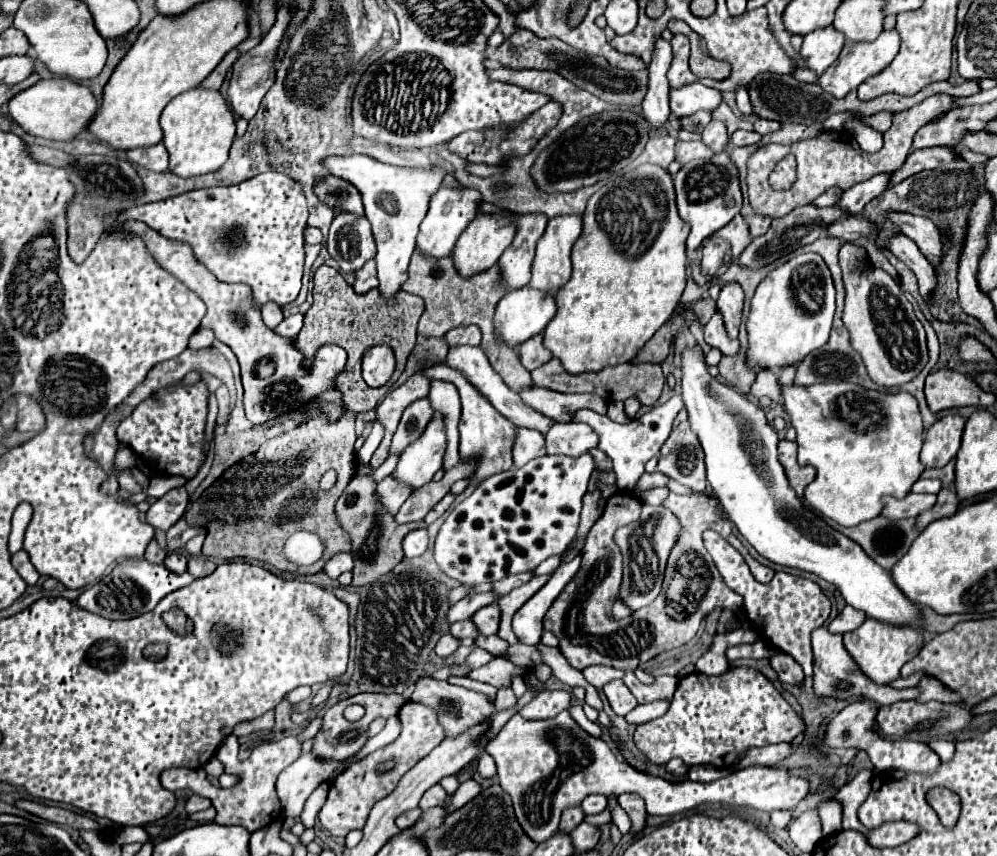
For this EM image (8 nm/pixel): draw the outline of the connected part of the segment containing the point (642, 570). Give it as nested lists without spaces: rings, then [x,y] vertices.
[[[643,505],[641,519],[635,523],[629,523],[621,529],[617,529],[617,545],[623,553],[623,583],[621,583],[621,593],[619,597],[627,603],[631,611],[637,611],[645,605],[649,605],[661,591],[663,585],[663,575],[667,567],[667,559],[675,543],[679,541],[681,535],[681,523],[679,519],[669,513],[667,507],[651,507]]]

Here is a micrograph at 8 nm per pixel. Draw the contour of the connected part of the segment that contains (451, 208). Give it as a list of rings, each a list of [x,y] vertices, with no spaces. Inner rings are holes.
[[[465,187],[463,191],[459,191],[459,189],[439,189],[435,193],[435,197],[431,199],[429,213],[427,213],[425,221],[421,223],[421,231],[417,235],[417,249],[419,249],[419,253],[425,255],[425,257],[433,257],[433,259],[449,257],[457,237],[475,219],[479,201],[481,201],[481,195],[475,189],[469,189],[469,187]]]

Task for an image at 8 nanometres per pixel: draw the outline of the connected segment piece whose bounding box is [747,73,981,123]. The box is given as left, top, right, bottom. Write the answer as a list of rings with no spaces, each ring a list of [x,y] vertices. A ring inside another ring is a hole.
[[[759,73],[751,83],[749,83],[749,97],[751,97],[751,105],[753,111],[763,117],[763,119],[775,119],[779,123],[815,123],[815,121],[825,121],[829,115],[839,113],[839,111],[855,111],[861,117],[873,115],[877,111],[905,111],[909,107],[915,107],[917,103],[921,103],[923,99],[935,95],[935,93],[947,93],[950,96],[966,97],[979,93],[981,91],[978,81],[966,80],[958,86],[949,85],[947,81],[939,81],[939,83],[931,83],[927,87],[923,87],[917,95],[913,97],[903,97],[903,95],[881,95],[869,101],[861,101],[857,97],[857,93],[849,93],[843,99],[835,99],[829,97],[829,93],[825,93],[817,83],[799,83],[797,79],[793,79],[791,75],[777,75],[777,73]]]

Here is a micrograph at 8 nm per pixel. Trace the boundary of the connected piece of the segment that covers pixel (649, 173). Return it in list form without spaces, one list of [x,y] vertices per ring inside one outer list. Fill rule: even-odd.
[[[639,165],[637,169],[625,173],[623,177],[617,177],[617,179],[609,181],[597,193],[593,193],[593,197],[589,199],[587,209],[583,213],[583,231],[581,231],[581,237],[573,245],[573,255],[571,255],[571,259],[573,259],[573,275],[561,287],[561,291],[557,291],[557,295],[555,295],[557,313],[555,313],[555,317],[549,321],[549,325],[543,331],[543,345],[553,353],[553,357],[557,357],[561,361],[561,365],[565,367],[567,373],[577,375],[577,373],[599,371],[599,369],[605,369],[605,367],[613,367],[613,365],[621,365],[621,363],[633,361],[635,355],[641,351],[641,347],[657,333],[657,329],[663,323],[669,321],[669,317],[675,311],[675,307],[677,307],[677,303],[681,299],[681,293],[685,289],[685,239],[687,239],[687,235],[689,235],[689,229],[681,221],[681,217],[677,213],[673,179],[659,165]]]

